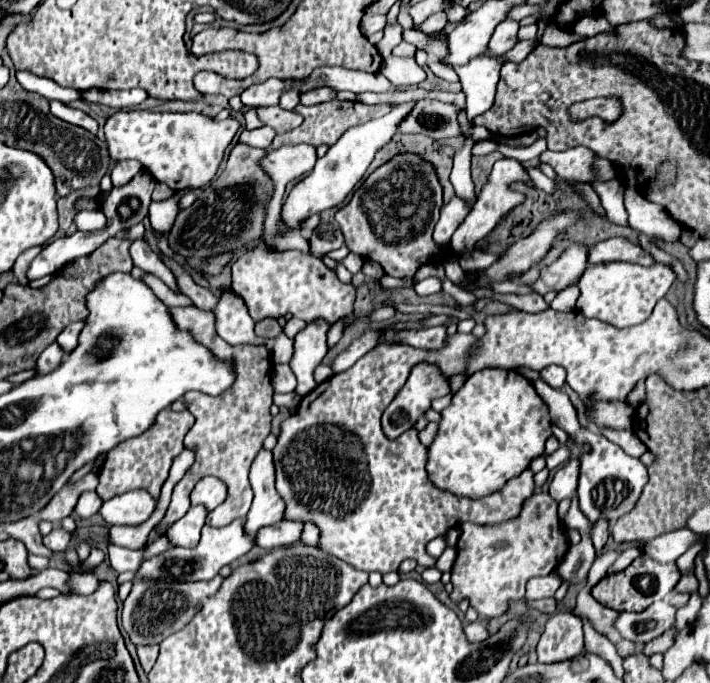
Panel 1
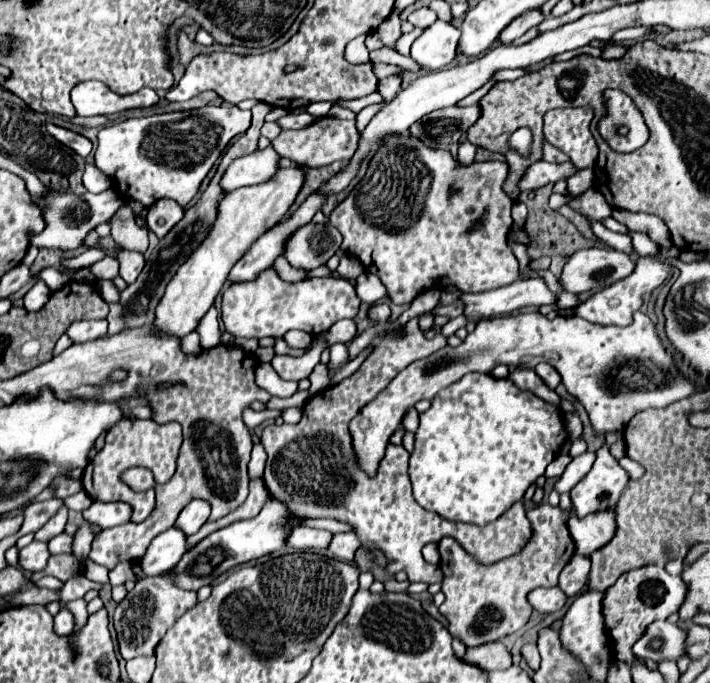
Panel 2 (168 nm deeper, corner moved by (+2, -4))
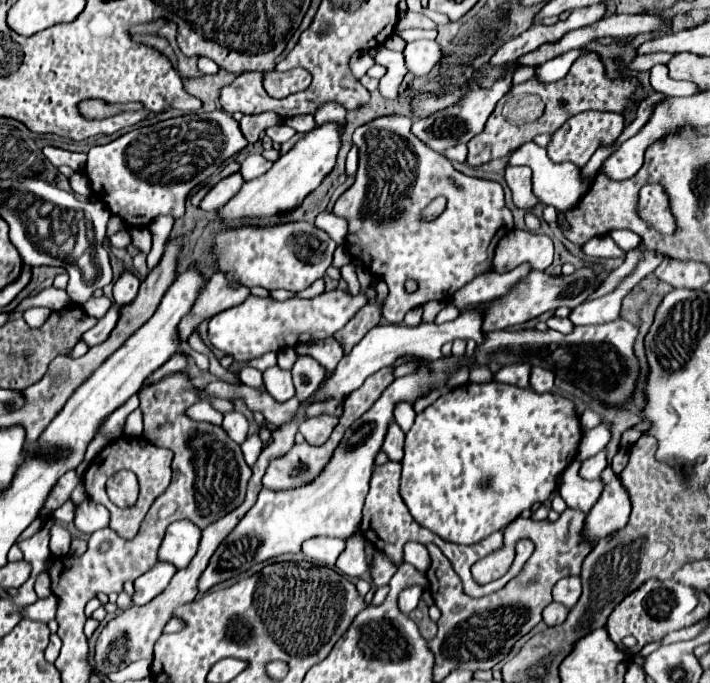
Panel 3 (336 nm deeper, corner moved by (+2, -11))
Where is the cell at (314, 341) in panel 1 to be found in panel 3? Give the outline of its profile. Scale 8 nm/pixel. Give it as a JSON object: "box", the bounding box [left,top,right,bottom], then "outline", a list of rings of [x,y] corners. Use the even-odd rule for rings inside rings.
{"box":[263,367,295,403],"outline":[[[269,367],[263,371],[263,381],[265,381],[267,393],[279,403],[285,403],[295,395],[291,371],[283,371],[279,367]]]}

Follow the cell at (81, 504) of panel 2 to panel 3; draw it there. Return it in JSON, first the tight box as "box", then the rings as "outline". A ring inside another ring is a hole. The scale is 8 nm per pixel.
{"box":[53,501,75,523],"outline":[[[67,501],[59,509],[53,511],[53,519],[57,523],[71,523],[73,521],[73,509],[75,509],[75,503],[73,501]]]}

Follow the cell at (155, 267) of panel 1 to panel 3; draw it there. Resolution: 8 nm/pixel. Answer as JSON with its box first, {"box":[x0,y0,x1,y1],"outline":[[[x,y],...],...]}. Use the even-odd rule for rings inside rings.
{"box":[113,273,139,307],"outline":[[[123,273],[115,285],[113,285],[113,297],[115,297],[115,303],[119,307],[125,307],[129,303],[133,303],[133,299],[137,297],[137,291],[139,291],[139,279],[131,273]]]}

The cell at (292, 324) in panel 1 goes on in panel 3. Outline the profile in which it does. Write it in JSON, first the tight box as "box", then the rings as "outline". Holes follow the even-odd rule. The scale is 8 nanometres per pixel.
{"box":[291,357,327,401],"outline":[[[297,357],[291,369],[291,375],[293,375],[293,385],[295,385],[295,397],[299,401],[305,401],[309,395],[317,391],[317,387],[327,375],[327,369],[311,357]]]}

